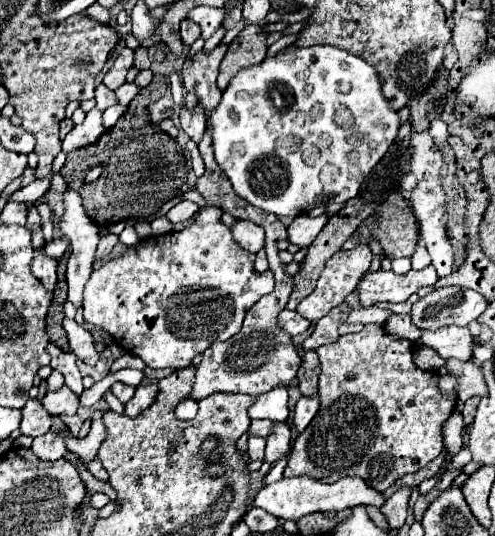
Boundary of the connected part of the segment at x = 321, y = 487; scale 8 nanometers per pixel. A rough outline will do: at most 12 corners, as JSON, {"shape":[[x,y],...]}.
{"shape":[[282,478],[250,500],[278,518],[384,504],[362,478]]}

